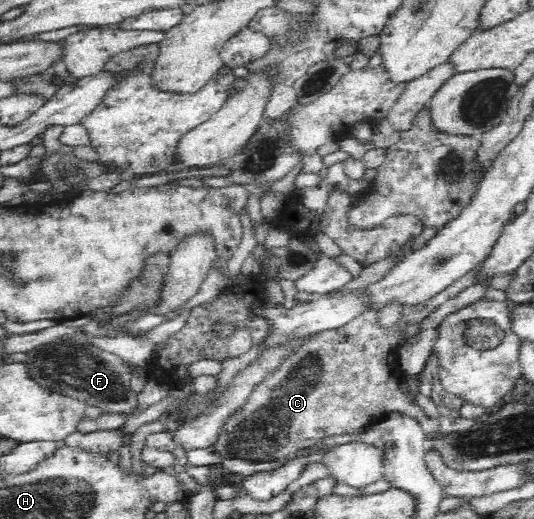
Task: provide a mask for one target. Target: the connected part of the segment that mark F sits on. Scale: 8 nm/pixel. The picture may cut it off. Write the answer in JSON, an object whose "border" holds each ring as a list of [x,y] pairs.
{"border":[[[75,333],[54,342],[44,343],[26,353],[29,375],[43,388],[63,396],[98,406],[103,413],[132,417],[139,410],[137,392],[130,390],[131,370],[125,361],[89,344],[85,333]]]}

